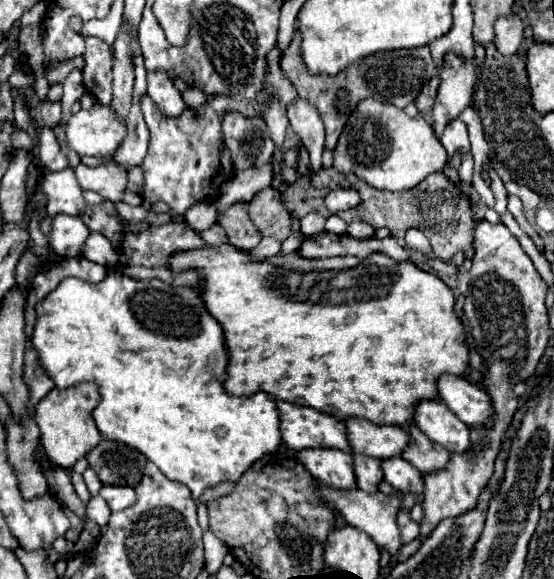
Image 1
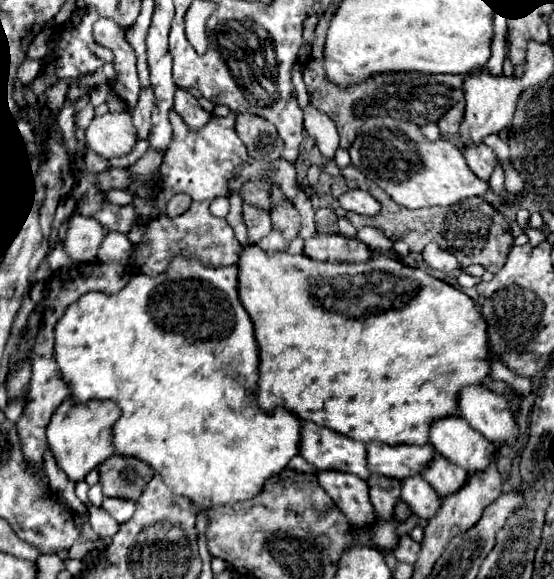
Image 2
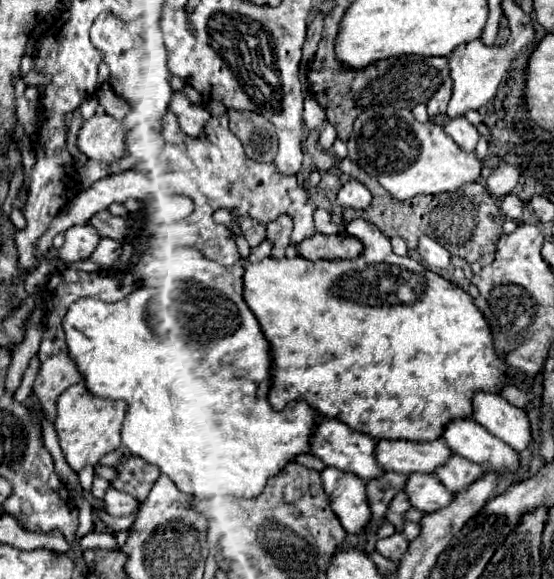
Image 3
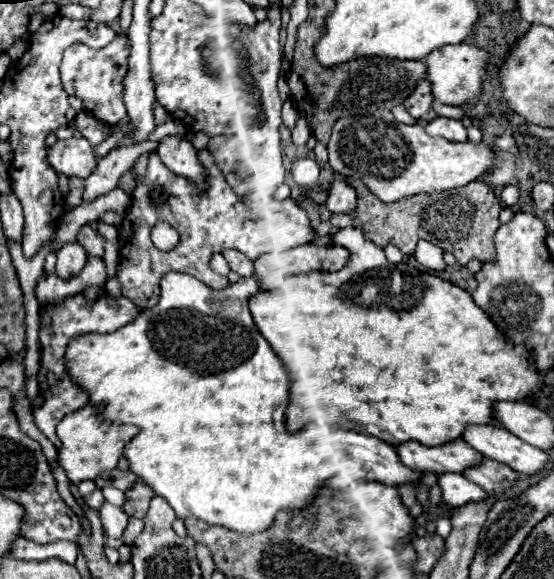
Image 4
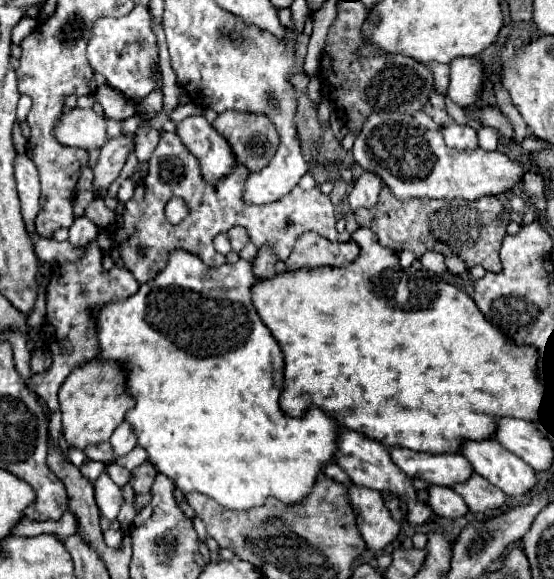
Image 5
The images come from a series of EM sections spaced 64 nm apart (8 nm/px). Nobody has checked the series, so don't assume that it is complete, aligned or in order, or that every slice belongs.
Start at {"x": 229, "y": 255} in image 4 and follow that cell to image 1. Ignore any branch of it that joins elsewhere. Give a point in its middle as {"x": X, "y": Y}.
{"x": 242, "y": 234}

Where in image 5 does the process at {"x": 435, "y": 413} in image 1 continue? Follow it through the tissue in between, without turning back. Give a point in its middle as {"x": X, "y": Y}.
{"x": 513, "y": 476}

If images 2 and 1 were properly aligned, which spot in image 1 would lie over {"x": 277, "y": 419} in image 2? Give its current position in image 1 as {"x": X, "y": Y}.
{"x": 262, "y": 407}

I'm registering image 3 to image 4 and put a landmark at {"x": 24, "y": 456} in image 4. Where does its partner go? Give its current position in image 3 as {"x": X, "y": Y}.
{"x": 24, "y": 430}

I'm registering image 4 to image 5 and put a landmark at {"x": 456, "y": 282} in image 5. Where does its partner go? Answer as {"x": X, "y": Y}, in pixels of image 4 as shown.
{"x": 450, "y": 275}

